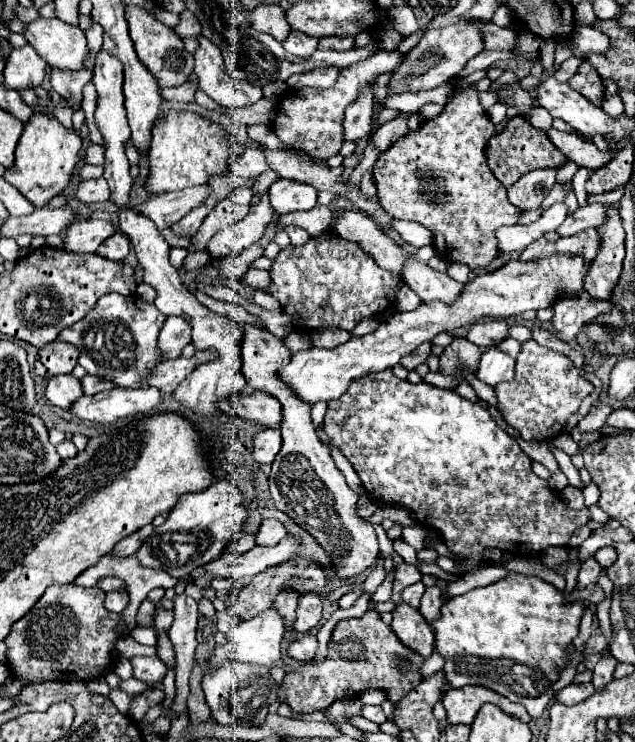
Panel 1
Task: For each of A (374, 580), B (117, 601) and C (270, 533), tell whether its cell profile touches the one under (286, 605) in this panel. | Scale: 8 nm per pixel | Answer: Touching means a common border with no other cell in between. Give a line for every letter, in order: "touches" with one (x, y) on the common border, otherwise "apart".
A: apart
B: apart
C: apart

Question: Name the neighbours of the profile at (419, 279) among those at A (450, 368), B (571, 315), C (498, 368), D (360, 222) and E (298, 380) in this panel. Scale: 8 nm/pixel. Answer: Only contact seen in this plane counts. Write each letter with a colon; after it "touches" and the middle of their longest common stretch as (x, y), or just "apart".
A: apart
B: apart
C: apart
D: touches (404, 264)
E: touches (444, 300)

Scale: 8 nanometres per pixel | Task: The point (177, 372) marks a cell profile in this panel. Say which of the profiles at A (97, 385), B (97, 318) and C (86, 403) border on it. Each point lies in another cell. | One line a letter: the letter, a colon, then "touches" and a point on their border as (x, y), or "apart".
A: apart
B: touches (152, 373)
C: touches (156, 388)

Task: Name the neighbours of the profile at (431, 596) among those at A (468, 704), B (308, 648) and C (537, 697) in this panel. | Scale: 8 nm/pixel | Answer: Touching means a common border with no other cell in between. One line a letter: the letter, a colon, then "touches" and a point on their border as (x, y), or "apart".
A: apart
B: apart
C: touches (439, 614)

